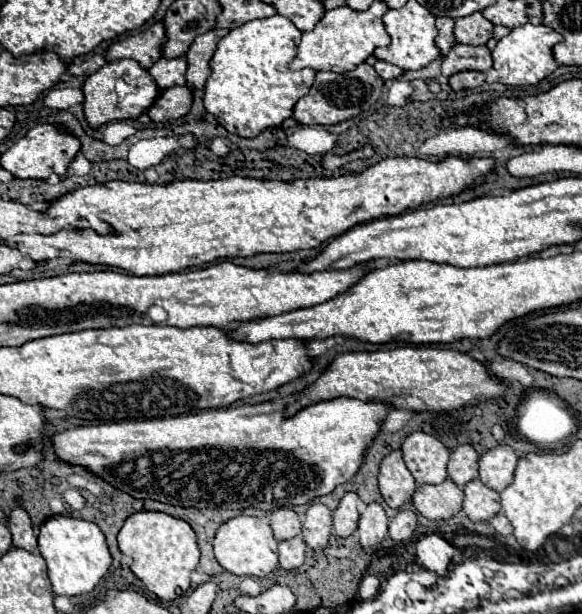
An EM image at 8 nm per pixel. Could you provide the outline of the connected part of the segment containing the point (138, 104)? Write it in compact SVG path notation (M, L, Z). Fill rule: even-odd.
M134 59L106 63L104 67L100 67L94 75L86 79L82 91L84 91L84 113L90 127L100 127L108 121L136 119L158 97L158 85L150 77L150 73L144 67L140 67L140 63Z

